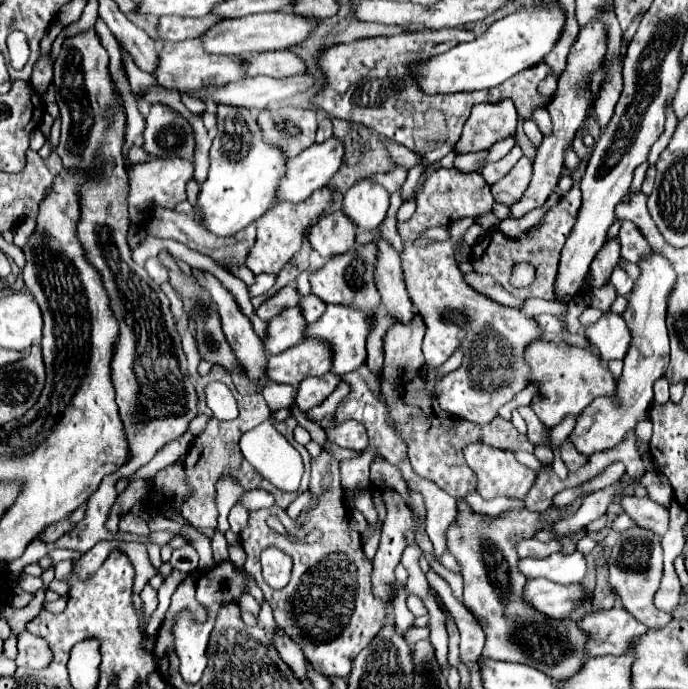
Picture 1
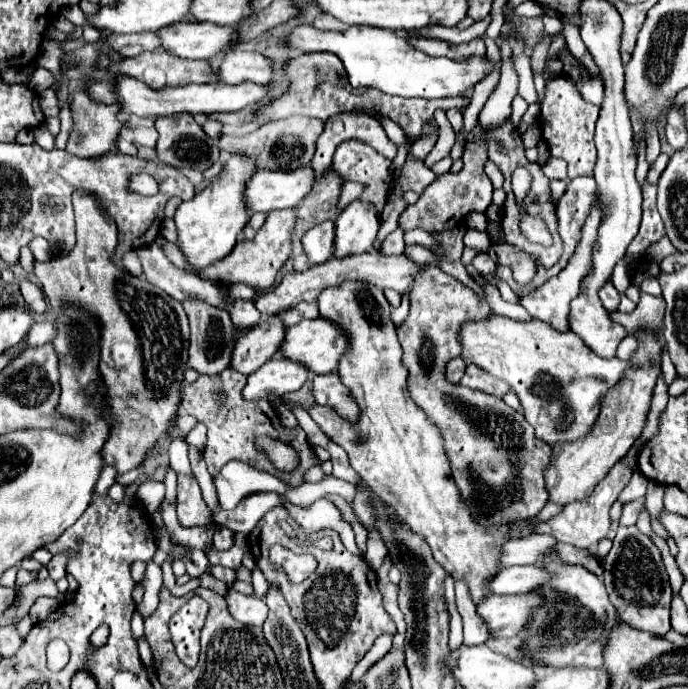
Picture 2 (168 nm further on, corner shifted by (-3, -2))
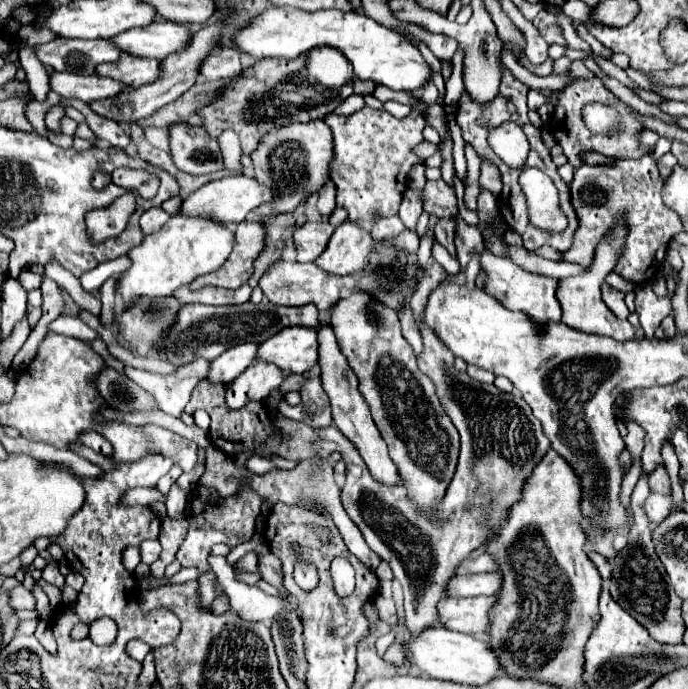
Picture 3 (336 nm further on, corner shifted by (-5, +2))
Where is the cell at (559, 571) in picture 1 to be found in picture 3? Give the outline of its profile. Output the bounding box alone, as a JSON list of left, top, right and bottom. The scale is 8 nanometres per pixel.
[445,571,501,597]

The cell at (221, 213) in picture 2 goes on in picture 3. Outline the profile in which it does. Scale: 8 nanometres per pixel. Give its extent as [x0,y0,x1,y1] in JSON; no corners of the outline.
[117,213,233,307]

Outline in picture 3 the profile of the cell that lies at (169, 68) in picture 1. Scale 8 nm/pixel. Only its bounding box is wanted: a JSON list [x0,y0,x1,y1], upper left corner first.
[95,55,159,89]

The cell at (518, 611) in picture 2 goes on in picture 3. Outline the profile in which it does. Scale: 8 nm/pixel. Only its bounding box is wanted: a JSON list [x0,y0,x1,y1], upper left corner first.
[437,597,495,637]

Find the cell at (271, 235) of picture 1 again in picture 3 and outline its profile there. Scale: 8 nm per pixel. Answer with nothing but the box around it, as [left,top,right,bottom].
[191,221,265,289]

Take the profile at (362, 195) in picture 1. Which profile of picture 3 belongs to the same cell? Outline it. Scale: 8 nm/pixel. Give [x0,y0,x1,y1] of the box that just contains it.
[315,221,373,277]

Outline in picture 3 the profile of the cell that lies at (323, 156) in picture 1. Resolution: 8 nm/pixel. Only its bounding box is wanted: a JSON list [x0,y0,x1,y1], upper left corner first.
[179,173,273,225]

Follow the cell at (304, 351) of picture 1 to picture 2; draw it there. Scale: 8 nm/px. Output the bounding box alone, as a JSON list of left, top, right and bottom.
[243,355,311,401]

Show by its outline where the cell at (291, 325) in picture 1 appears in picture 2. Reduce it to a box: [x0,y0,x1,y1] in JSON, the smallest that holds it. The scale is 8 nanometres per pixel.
[231,317,285,375]

